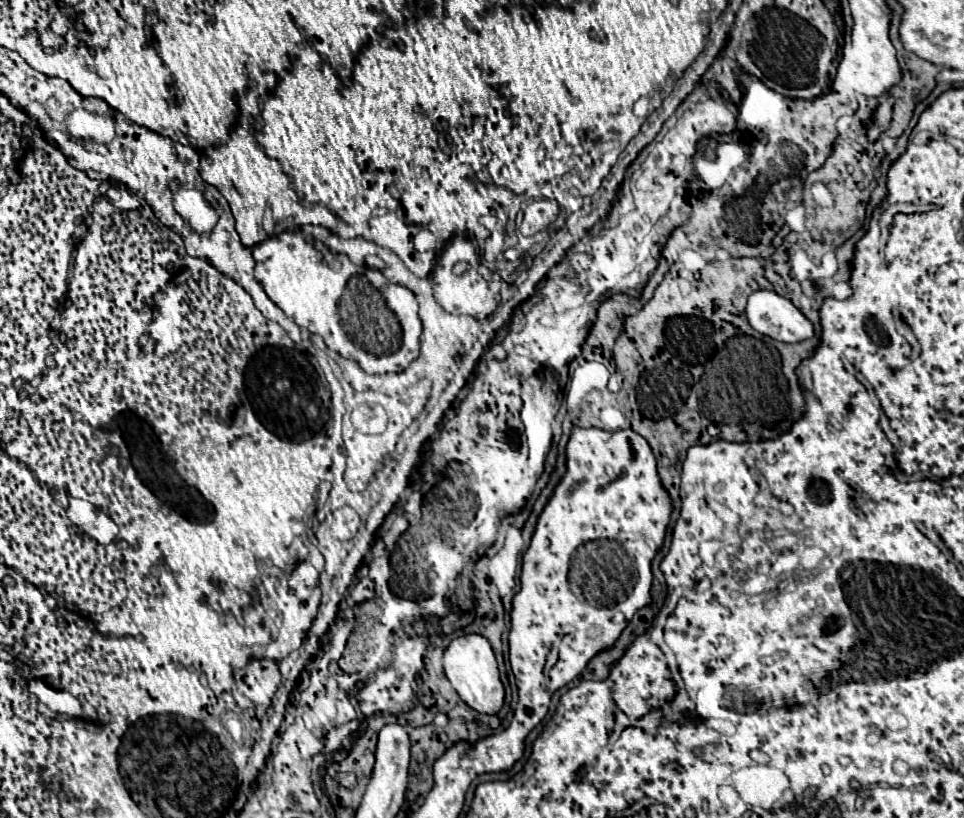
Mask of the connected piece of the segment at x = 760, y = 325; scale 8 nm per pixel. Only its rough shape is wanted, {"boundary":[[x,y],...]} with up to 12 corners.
{"boundary":[[775,291],[749,295],[751,327],[775,341],[813,337],[809,319]]}

